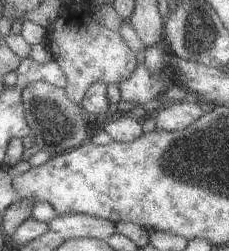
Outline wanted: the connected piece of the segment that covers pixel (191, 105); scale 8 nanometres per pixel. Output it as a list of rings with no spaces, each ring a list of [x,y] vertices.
[[[192,99],[174,103],[162,109],[156,117],[157,127],[167,132],[175,132],[190,127],[204,115],[202,107]]]

